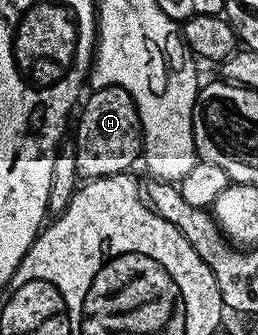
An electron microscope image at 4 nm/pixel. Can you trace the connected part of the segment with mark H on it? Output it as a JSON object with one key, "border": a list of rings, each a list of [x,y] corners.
{"border":[[[110,86],[95,88],[91,93],[89,99],[87,96],[83,100],[74,119],[76,171],[84,181],[125,174],[131,168],[128,166],[142,155],[140,118],[130,93],[121,87]]]}

